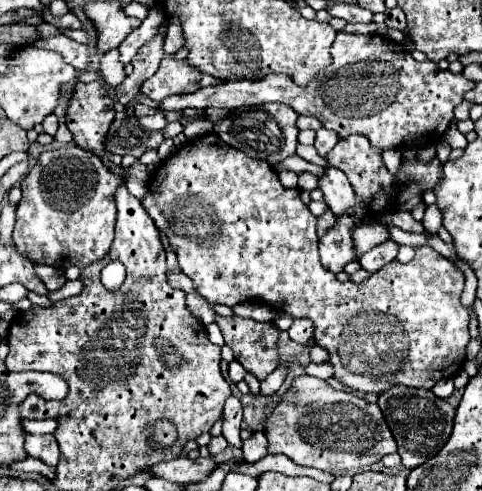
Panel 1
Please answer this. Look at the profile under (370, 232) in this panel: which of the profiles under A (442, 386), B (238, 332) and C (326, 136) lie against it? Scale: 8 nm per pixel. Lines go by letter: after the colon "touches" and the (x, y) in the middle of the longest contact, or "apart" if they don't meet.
A: apart
B: apart
C: apart

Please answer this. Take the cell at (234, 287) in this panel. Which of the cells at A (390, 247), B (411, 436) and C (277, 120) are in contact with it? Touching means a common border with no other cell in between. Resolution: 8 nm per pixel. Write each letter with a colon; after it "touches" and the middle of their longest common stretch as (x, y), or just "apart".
A: touches (382, 266)
B: touches (405, 386)
C: touches (241, 150)

